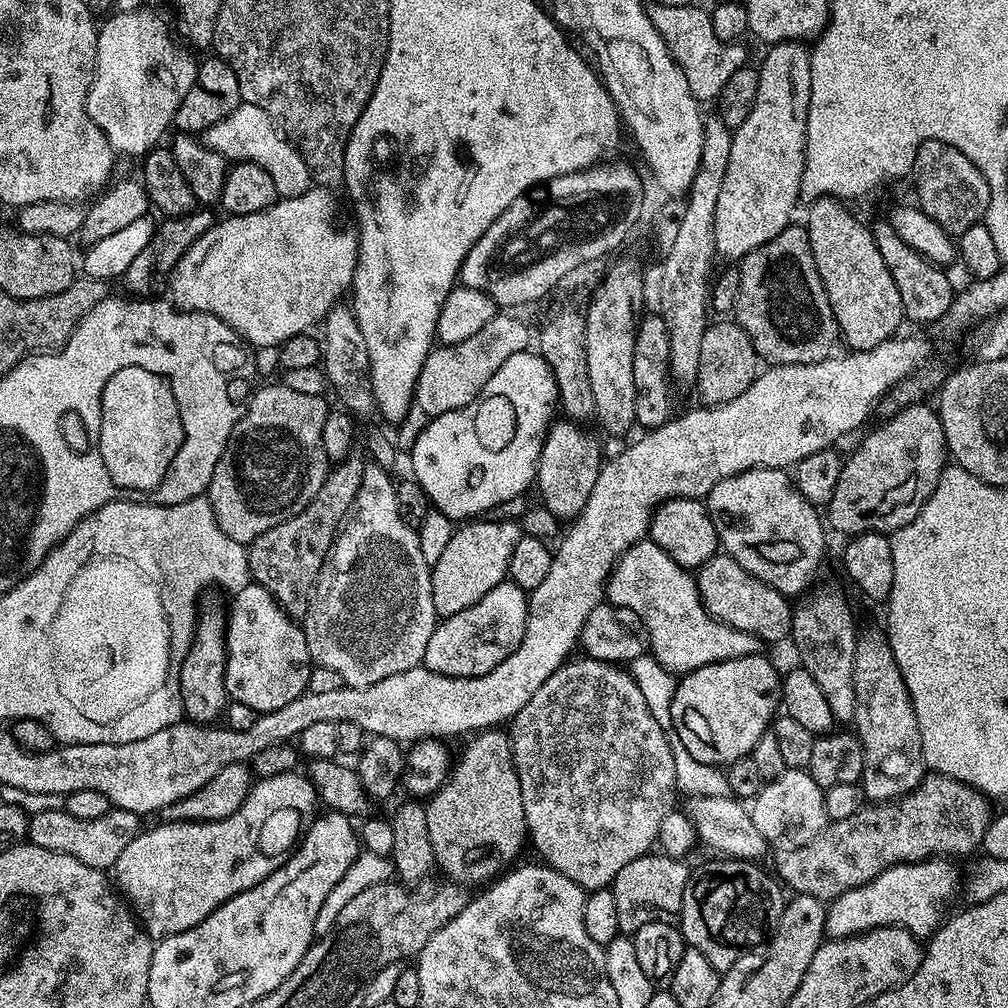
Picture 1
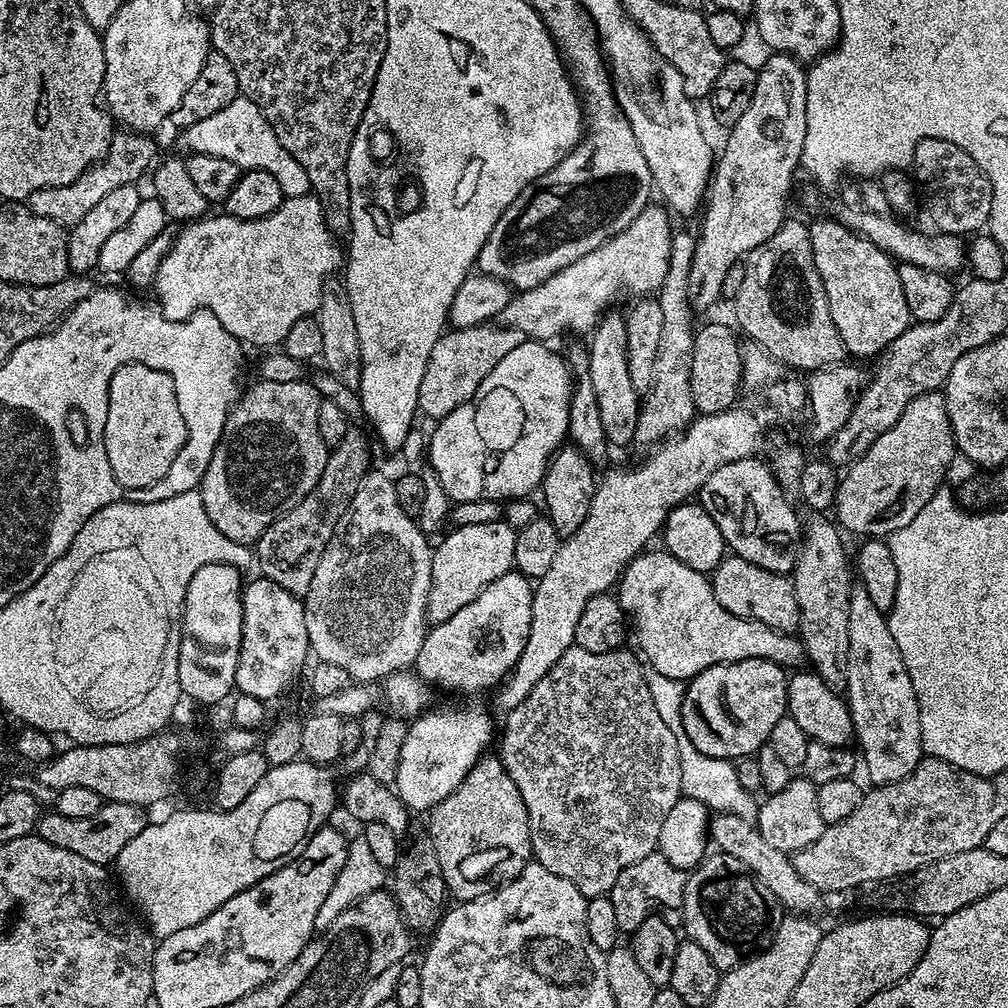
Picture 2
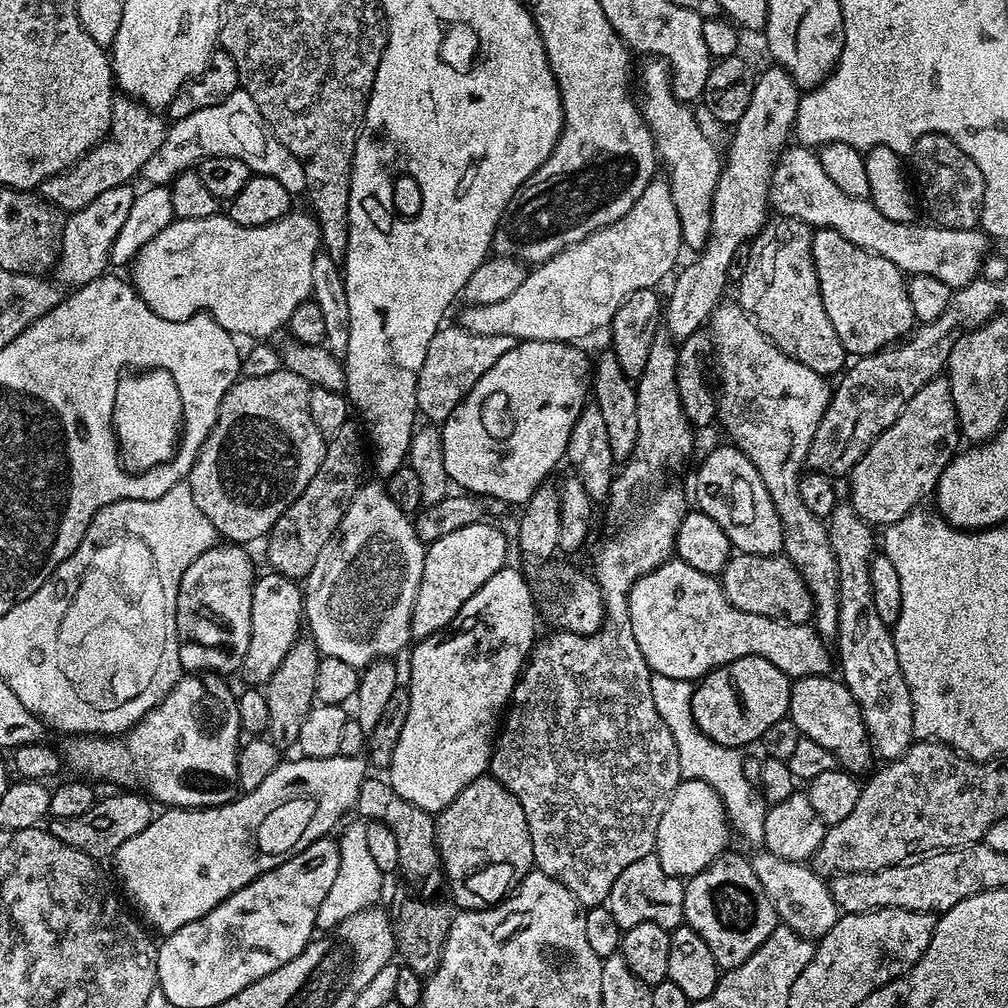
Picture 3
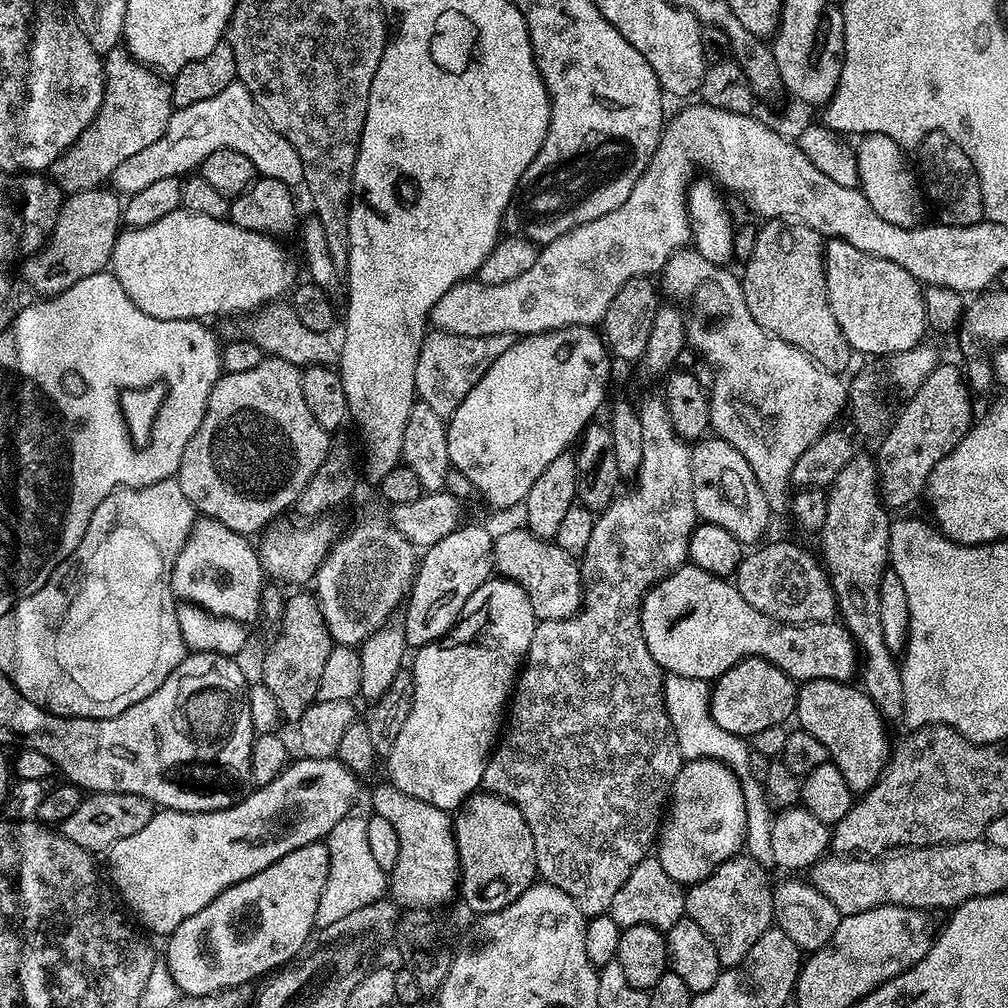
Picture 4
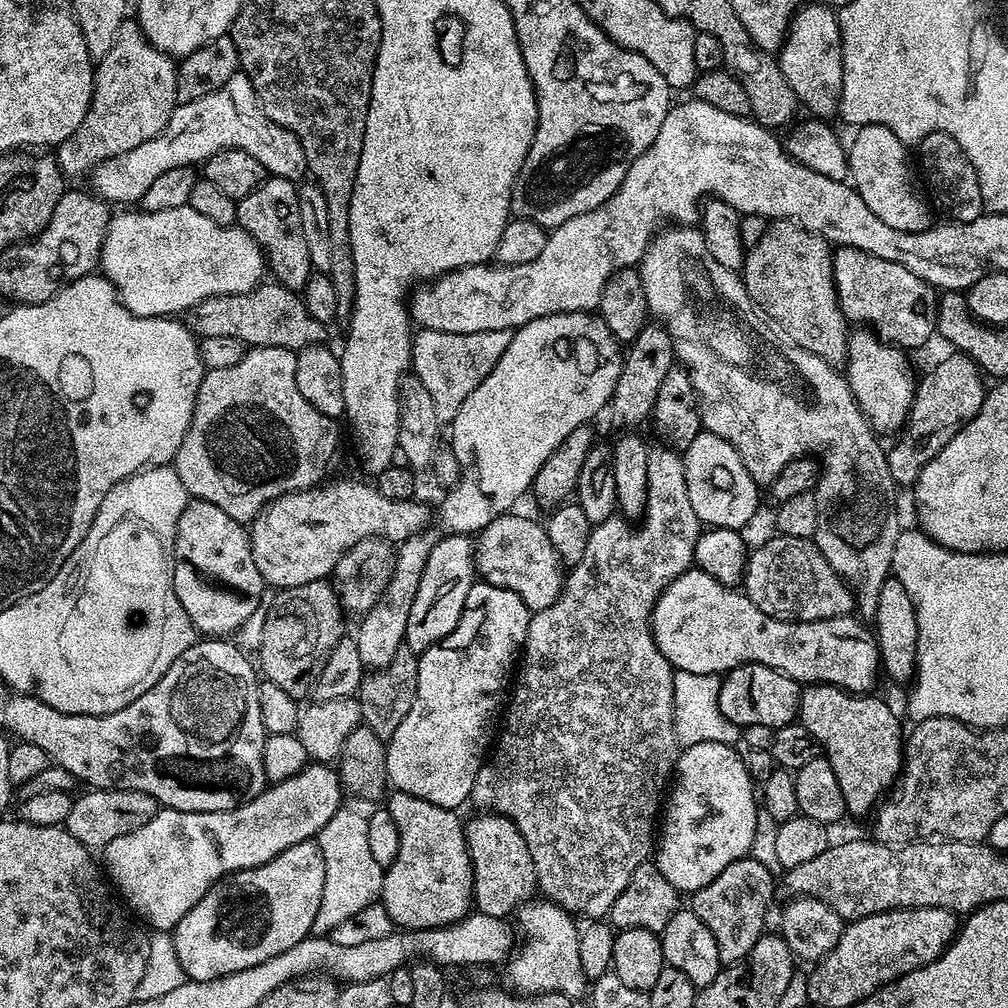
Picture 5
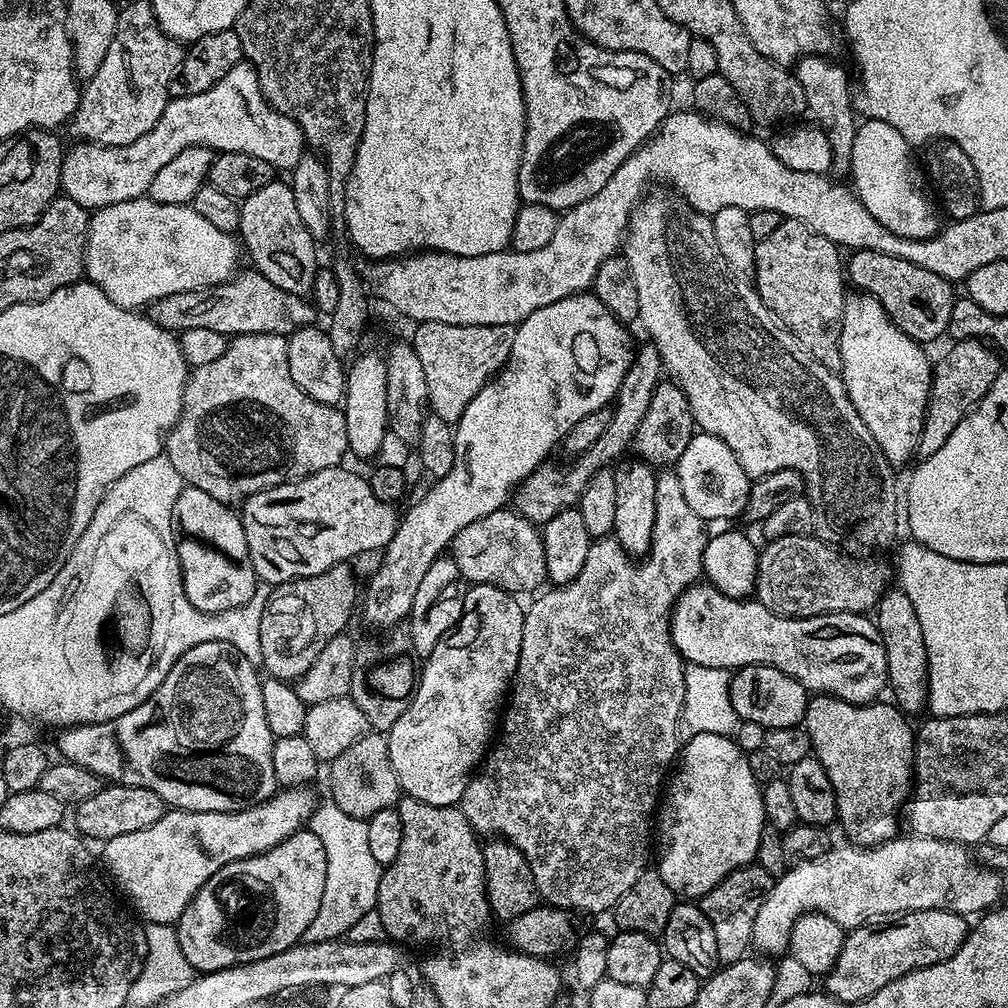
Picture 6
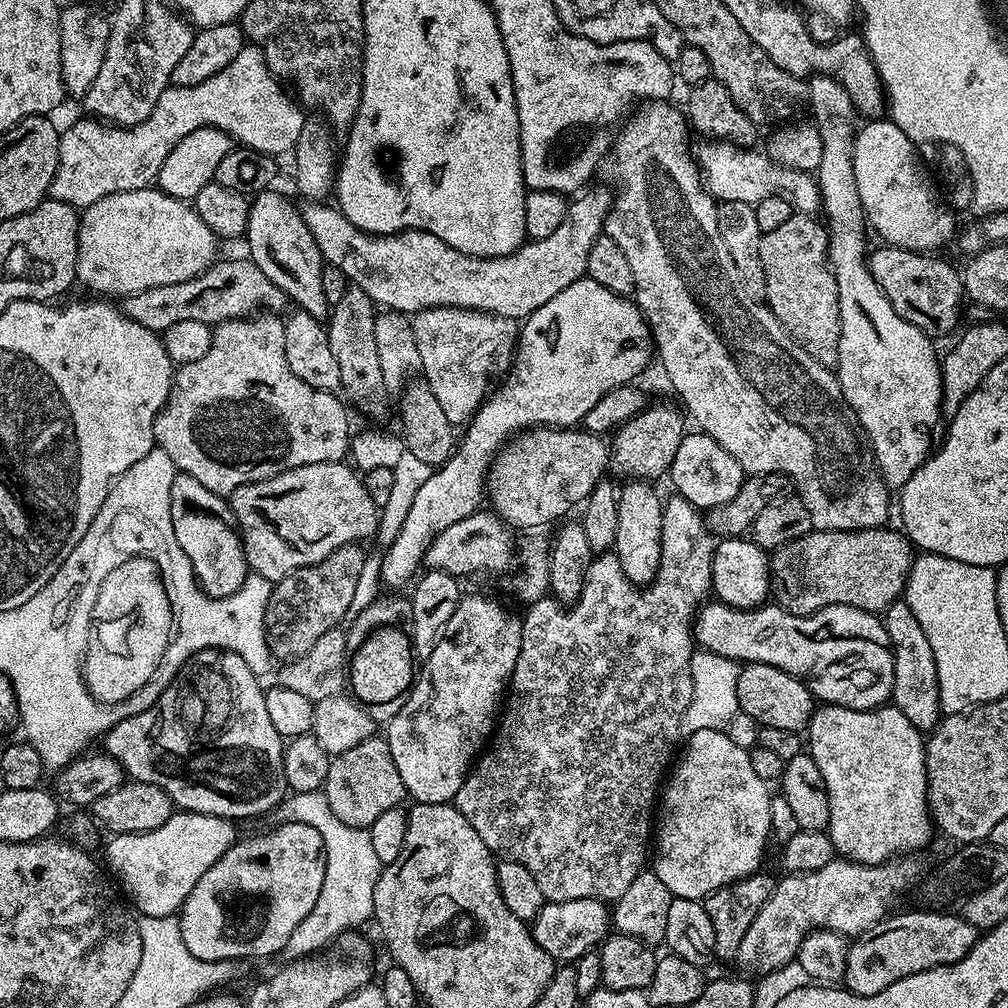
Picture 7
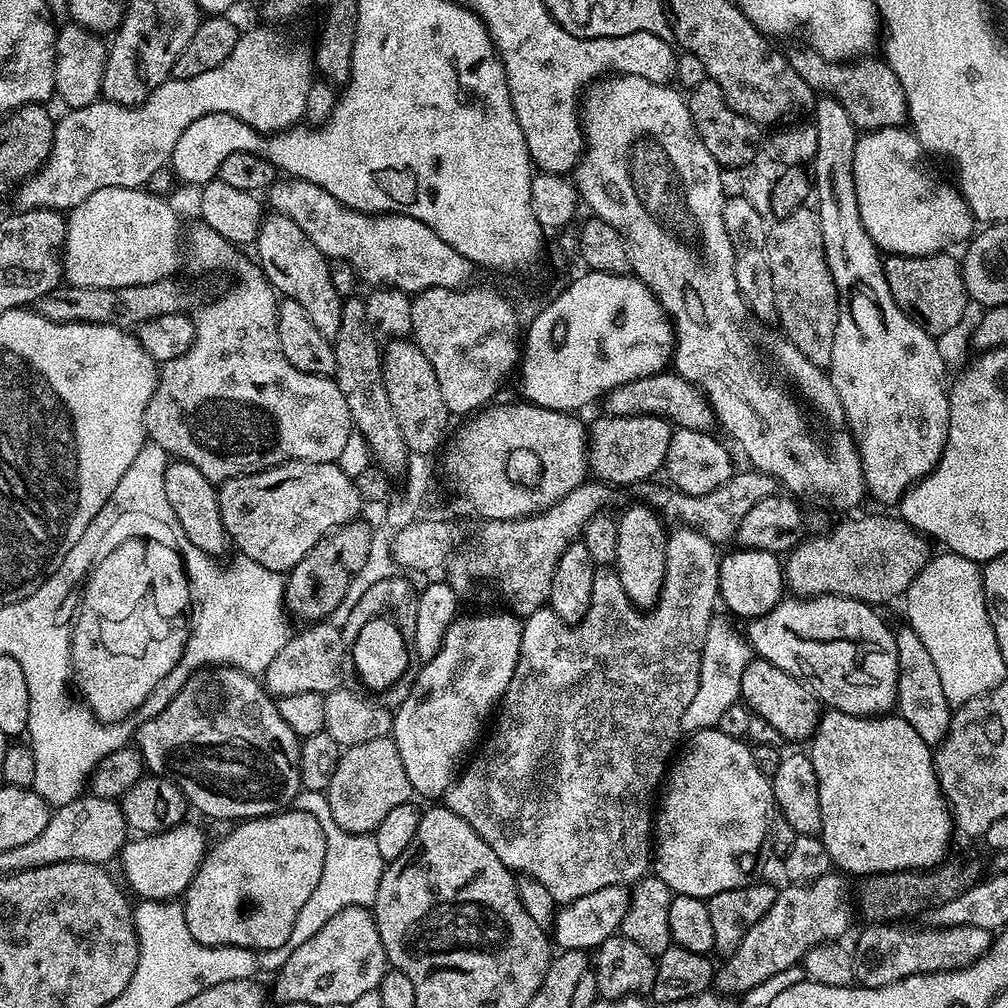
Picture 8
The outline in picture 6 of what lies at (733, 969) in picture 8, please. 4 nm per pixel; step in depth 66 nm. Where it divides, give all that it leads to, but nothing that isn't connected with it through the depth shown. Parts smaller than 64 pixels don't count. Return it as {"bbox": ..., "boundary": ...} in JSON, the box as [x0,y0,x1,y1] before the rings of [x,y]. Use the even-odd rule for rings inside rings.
{"bbox":[751,834,1005,958],"boundary":[[[904,834],[897,835],[896,839],[887,840],[885,844],[847,846],[848,848],[833,846],[828,849],[826,854],[822,854],[822,858],[795,861],[787,872],[784,872],[781,876],[775,877],[772,888],[769,890],[769,893],[766,894],[762,906],[759,907],[758,916],[754,920],[751,947],[755,949],[757,953],[763,954],[768,958],[776,958],[781,954],[787,953],[788,943],[790,942],[790,932],[794,930],[794,922],[798,922],[798,918],[807,912],[821,912],[822,914],[826,914],[826,918],[834,918],[834,922],[838,922],[838,926],[842,926],[846,930],[851,930],[863,924],[871,924],[872,921],[881,919],[885,916],[897,916],[900,912],[917,912],[918,910],[930,910],[931,908],[945,908],[951,912],[957,912],[959,916],[972,918],[977,914],[983,914],[997,907],[997,905],[1003,901],[1000,899],[1004,896],[1005,877],[1001,875],[1001,873],[990,870],[984,864],[981,864],[965,845],[956,844],[953,840],[935,840],[932,836],[907,835],[908,836],[904,836]]]}

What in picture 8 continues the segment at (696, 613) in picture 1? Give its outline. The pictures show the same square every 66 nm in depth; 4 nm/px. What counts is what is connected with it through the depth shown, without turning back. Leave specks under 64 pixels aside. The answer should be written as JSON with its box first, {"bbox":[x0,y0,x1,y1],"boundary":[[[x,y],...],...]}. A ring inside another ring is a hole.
{"bbox":[746,596,898,716],"boundary":[[[814,596],[811,598],[785,598],[774,606],[774,610],[770,610],[766,614],[749,619],[748,632],[746,631],[746,639],[749,646],[752,647],[753,653],[759,659],[770,662],[774,666],[778,666],[778,670],[786,670],[786,674],[790,674],[794,678],[798,678],[802,683],[807,684],[816,694],[816,699],[823,702],[829,709],[837,712],[845,712],[851,716],[878,716],[888,714],[895,709],[896,691],[898,690],[898,650],[896,649],[896,638],[893,629],[884,625],[884,620],[879,616],[877,609],[870,604],[864,604],[860,600],[854,598],[846,598],[845,596]]]}

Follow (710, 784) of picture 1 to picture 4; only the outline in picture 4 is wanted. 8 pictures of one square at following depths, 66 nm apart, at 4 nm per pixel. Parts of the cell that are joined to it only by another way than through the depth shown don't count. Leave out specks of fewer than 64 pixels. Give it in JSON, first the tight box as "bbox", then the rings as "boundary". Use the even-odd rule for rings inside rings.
{"bbox":[664,674,774,866],"boundary":[[[671,674],[664,678],[664,705],[666,714],[672,723],[674,738],[678,738],[678,750],[685,761],[716,760],[730,768],[740,779],[740,789],[744,795],[744,809],[746,810],[746,834],[744,848],[747,855],[757,860],[763,866],[774,865],[774,853],[770,842],[770,826],[774,809],[768,804],[761,781],[754,778],[748,769],[748,754],[750,744],[745,737],[730,734],[730,730],[722,730],[718,722],[710,714],[708,697],[710,695],[709,681],[698,678],[682,678]]]}

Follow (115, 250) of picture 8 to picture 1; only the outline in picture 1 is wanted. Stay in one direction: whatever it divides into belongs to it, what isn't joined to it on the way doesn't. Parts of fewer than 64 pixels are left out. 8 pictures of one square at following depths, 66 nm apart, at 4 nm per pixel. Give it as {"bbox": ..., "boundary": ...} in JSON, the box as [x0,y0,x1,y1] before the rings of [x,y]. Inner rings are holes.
{"bbox":[170,186,360,349],"boundary":[[[313,186],[308,188],[306,194],[301,196],[277,199],[276,203],[271,204],[266,210],[258,210],[254,214],[228,216],[223,218],[222,221],[219,219],[216,223],[213,223],[210,230],[206,230],[206,234],[202,234],[193,242],[190,250],[186,250],[186,254],[182,254],[178,266],[170,277],[171,303],[179,308],[181,312],[209,312],[214,314],[222,322],[226,322],[226,326],[230,326],[240,335],[241,341],[247,342],[253,349],[272,347],[272,349],[275,349],[290,338],[303,335],[312,330],[315,324],[317,327],[323,321],[325,314],[343,297],[340,295],[343,292],[345,295],[351,289],[356,263],[360,261],[360,237],[351,227],[349,227],[350,229],[336,228],[336,200],[332,196],[335,195],[329,189]]]}

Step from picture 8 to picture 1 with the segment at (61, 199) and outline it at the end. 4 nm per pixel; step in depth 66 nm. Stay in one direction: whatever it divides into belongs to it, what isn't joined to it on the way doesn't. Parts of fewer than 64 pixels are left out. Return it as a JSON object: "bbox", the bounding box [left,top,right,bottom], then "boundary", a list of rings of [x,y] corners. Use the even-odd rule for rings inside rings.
{"bbox":[202,102,313,197],"boundary":[[[241,102],[232,113],[222,118],[222,122],[210,126],[202,139],[230,162],[249,160],[262,166],[262,170],[266,170],[274,182],[277,197],[301,196],[313,187],[312,175],[302,154],[294,145],[282,139],[272,117],[266,114],[264,108]]]}

